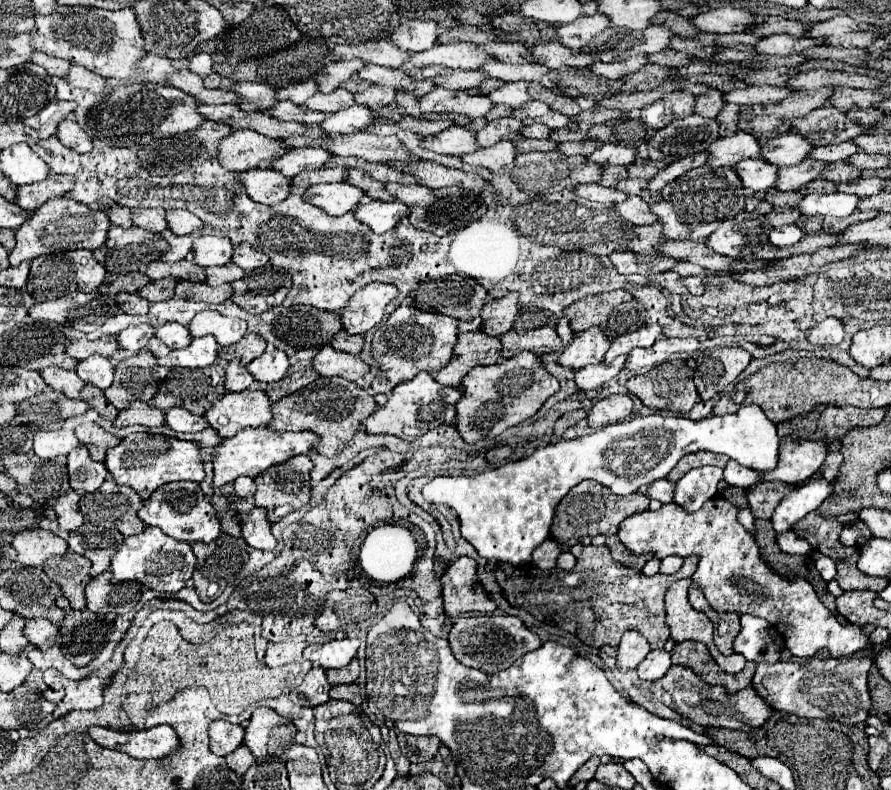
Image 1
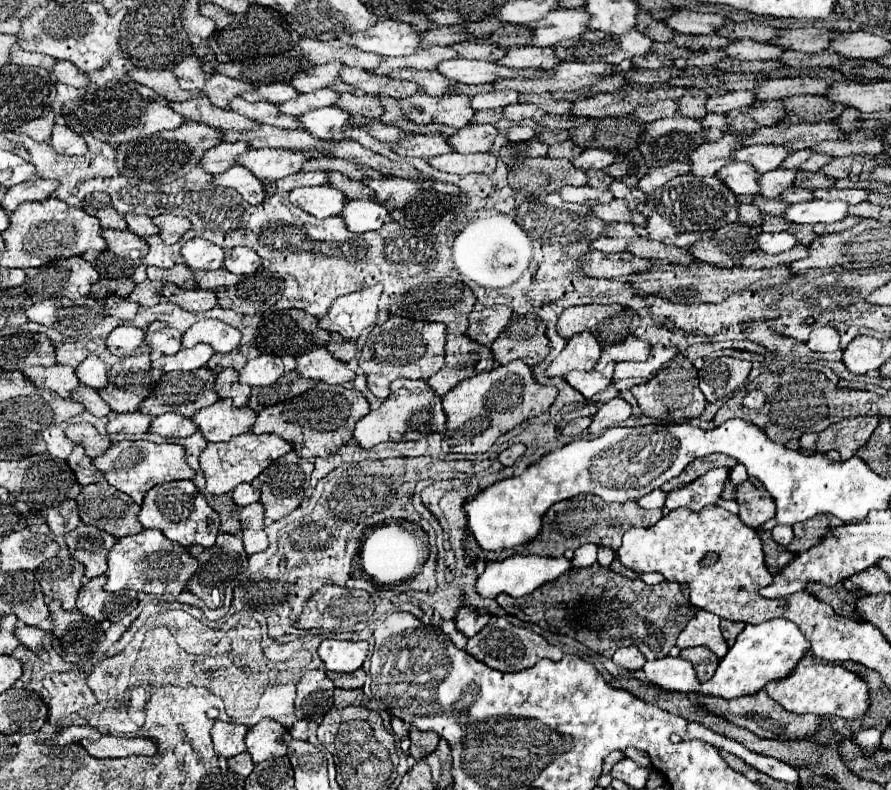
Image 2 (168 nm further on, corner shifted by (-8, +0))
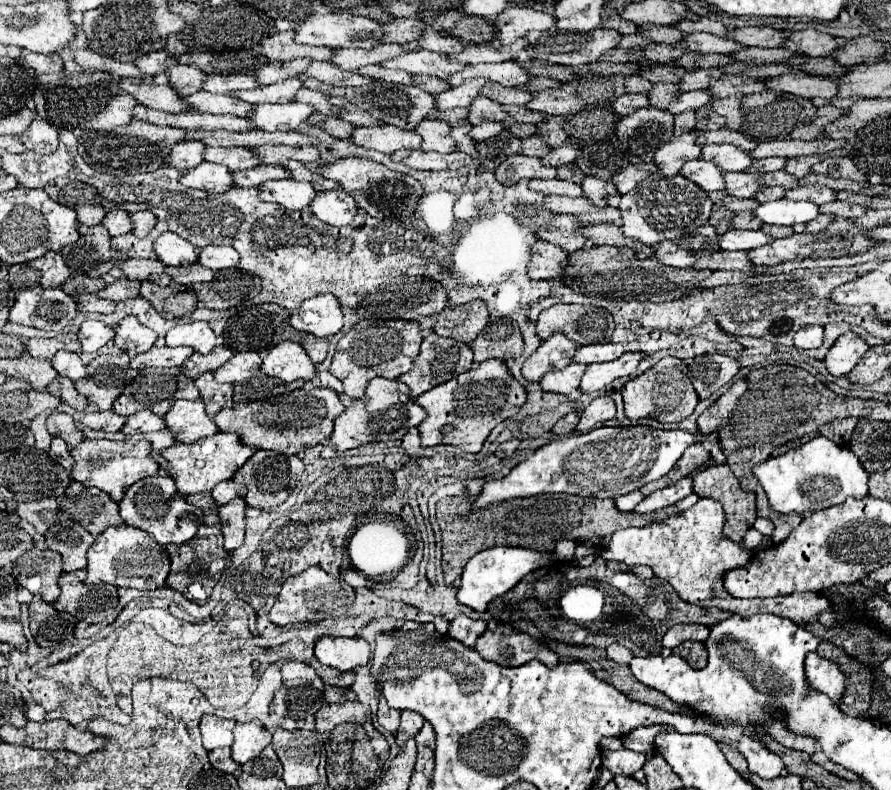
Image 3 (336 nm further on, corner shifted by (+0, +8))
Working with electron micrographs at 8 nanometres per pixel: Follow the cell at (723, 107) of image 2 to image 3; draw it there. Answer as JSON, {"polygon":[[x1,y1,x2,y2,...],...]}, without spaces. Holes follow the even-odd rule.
{"polygon":[[691,90,691,92,681,92,677,96,675,102,671,102,669,112,673,114,681,114,685,110,699,110,701,106,709,104,713,100,713,96,707,90]]}

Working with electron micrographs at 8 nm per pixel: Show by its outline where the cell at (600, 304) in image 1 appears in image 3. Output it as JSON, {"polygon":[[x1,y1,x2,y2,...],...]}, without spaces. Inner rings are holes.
{"polygon":[[553,304,541,310,537,332,545,340,555,332,563,332,575,344,607,344,615,330,613,316,605,308,583,304]]}

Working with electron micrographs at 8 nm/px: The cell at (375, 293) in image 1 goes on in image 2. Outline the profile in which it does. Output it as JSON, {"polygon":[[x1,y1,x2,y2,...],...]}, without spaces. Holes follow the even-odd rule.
{"polygon":[[381,284,341,296,331,304,317,326,327,332,339,332,345,340,357,340,361,330,375,322,379,296]]}

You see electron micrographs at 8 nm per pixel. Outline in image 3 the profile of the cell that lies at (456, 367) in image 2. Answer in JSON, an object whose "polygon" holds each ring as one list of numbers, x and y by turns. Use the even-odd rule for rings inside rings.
{"polygon":[[429,334,415,358,415,368,403,374,399,382,411,388,411,396,419,396,437,384,443,384,473,366,473,352,465,342]]}

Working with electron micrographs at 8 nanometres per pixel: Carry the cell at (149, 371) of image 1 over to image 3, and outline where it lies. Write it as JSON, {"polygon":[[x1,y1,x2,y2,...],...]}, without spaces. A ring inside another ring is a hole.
{"polygon":[[127,352,101,354,87,368,89,376,75,382,77,392,87,396,89,402,97,404,99,410,113,410,113,402,131,382,127,376,129,354]]}

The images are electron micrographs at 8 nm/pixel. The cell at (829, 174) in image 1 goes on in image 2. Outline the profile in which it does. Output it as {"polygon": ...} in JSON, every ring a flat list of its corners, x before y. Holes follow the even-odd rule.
{"polygon":[[801,172,801,176,797,176,793,186,807,188,807,190,819,190,819,188,831,188,833,182,835,182,833,178,827,178,821,172]]}

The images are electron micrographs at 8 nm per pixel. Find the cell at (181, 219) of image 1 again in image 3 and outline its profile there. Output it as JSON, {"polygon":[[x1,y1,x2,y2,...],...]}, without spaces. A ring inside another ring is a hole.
{"polygon":[[145,210,145,212,135,212,131,214,131,220,133,220,133,234,139,236,139,238,145,238,157,224,157,216,153,216,153,212]]}

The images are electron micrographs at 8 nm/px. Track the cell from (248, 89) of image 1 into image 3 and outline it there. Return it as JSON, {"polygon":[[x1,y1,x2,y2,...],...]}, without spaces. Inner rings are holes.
{"polygon":[[195,64,171,66,171,68,167,68,167,76,171,80,171,86,179,88,179,94,183,94,183,96,199,92,207,78,207,74,203,70,199,70]]}

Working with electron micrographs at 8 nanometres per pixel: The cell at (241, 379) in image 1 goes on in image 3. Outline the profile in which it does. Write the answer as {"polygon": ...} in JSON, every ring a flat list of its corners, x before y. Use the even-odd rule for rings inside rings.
{"polygon":[[207,372,207,374,199,376,195,380,195,384,201,392,201,398,207,402,207,414,209,416,215,416,221,408,225,408,227,402,231,400,231,396,233,396,233,386,215,382,213,372]]}

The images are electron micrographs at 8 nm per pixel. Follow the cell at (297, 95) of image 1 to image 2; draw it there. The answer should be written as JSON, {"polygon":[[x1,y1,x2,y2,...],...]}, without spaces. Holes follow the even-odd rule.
{"polygon":[[263,84,263,86,257,86,255,92,243,92,239,96,247,102,279,104,279,102,285,102,285,100,291,100,291,98,299,96,299,92,289,84]]}

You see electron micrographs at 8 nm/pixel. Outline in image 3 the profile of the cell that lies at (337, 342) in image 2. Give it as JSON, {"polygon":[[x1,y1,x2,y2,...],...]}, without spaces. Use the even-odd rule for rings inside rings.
{"polygon":[[305,334,301,342,303,342,303,348,307,350,307,354,311,356,311,360,315,360,315,364,325,360,327,348,329,348,329,340,327,338,317,338,313,334]]}

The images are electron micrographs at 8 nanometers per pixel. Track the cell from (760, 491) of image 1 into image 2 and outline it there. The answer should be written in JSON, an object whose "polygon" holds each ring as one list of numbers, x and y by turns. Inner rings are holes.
{"polygon":[[749,480,737,486,735,502,739,504,739,518,743,520,743,524,747,524,753,530,761,528,767,520,775,516,773,498,771,496,759,498,759,488,753,486]]}

